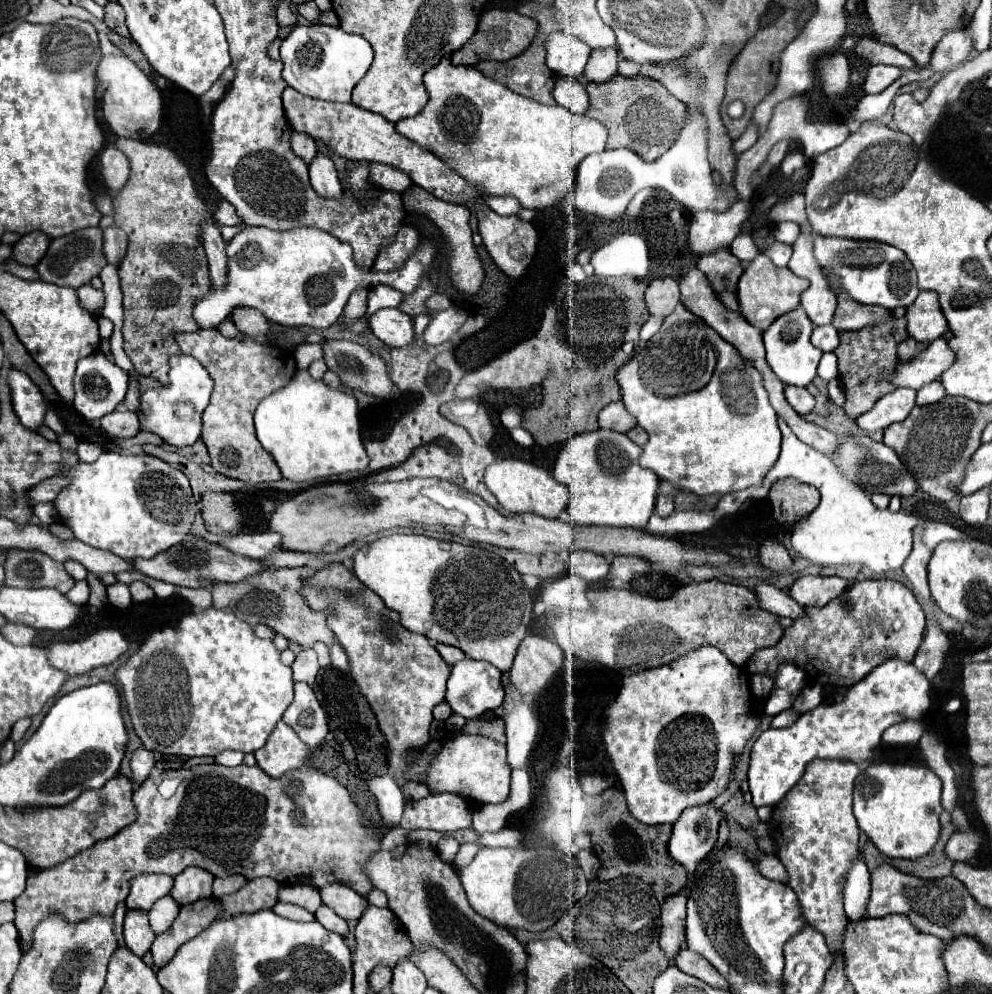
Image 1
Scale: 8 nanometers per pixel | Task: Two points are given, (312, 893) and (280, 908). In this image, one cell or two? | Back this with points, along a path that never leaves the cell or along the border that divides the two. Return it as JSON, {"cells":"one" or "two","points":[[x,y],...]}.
{"cells":"two","points":[[279,900],[282,903],[291,903],[294,905],[299,905],[300,907],[303,907],[304,909],[310,911],[310,913],[314,914]]}

